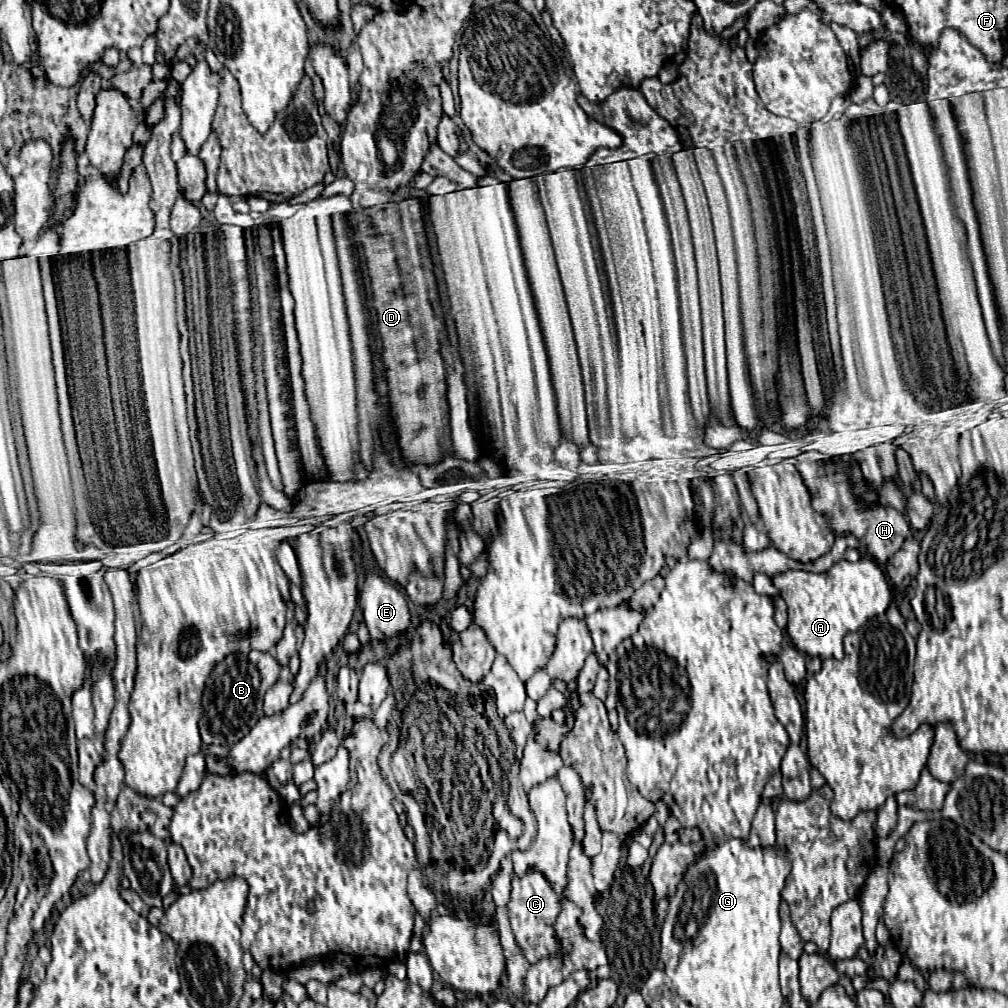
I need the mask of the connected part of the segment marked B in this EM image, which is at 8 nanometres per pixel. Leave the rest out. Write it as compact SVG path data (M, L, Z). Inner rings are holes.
M251 650L249 654L231 654L219 662L203 692L203 716L199 720L199 732L203 744L223 746L237 744L255 722L263 716L263 696L279 678L279 662L269 652Z

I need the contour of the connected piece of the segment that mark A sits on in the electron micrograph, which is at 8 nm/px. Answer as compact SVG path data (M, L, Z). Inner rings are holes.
M863 556L857 562L839 560L825 574L789 570L775 576L773 584L781 590L789 608L787 632L791 642L797 650L819 658L843 660L845 634L857 632L869 618L881 616L893 600L887 574L871 556Z

